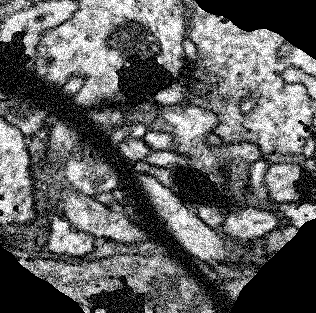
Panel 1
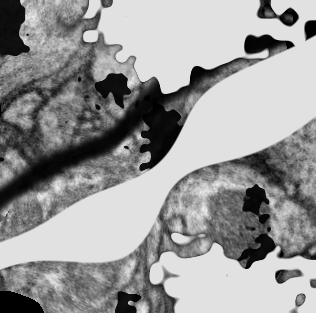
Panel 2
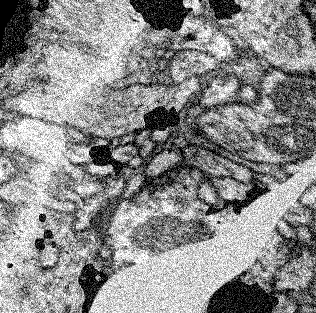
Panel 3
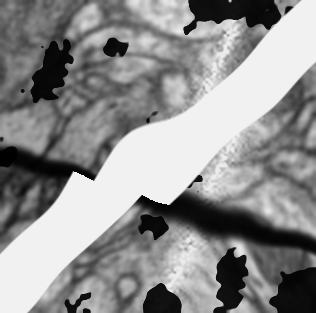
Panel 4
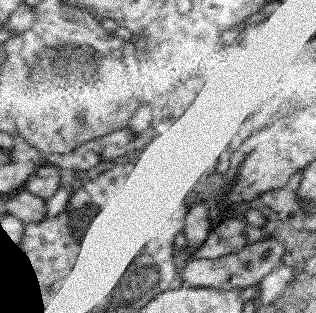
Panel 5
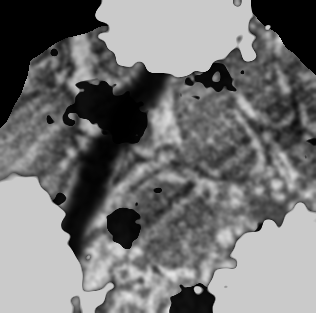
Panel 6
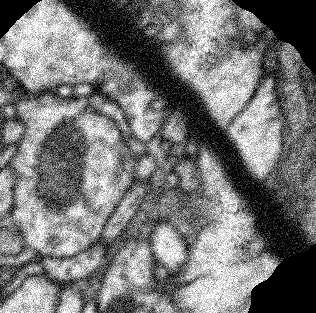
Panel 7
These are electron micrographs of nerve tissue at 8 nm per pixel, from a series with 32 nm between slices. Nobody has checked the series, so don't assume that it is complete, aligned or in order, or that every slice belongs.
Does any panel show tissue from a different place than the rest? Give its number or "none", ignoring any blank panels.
6

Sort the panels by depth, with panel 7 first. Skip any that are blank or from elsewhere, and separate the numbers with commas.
7, 5, 4, 3, 2, 1

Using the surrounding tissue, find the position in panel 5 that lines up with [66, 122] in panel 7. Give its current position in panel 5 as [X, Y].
[87, 49]

